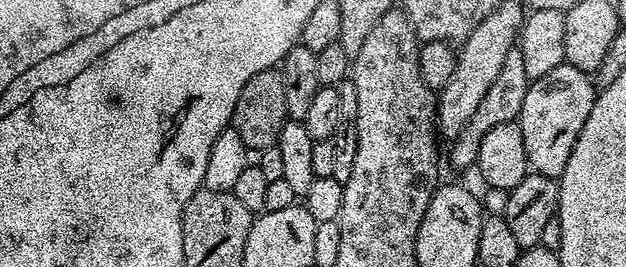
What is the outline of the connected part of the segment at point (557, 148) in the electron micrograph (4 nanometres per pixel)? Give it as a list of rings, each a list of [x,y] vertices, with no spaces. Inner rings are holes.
[[[567,64],[555,67],[555,71],[547,71],[547,75],[530,80],[519,124],[523,131],[523,147],[527,147],[527,159],[532,172],[554,179],[561,178],[567,167],[567,159],[571,159],[575,139],[579,139],[579,131],[583,131],[583,123],[587,123],[587,115],[591,115],[594,96],[594,78]]]

